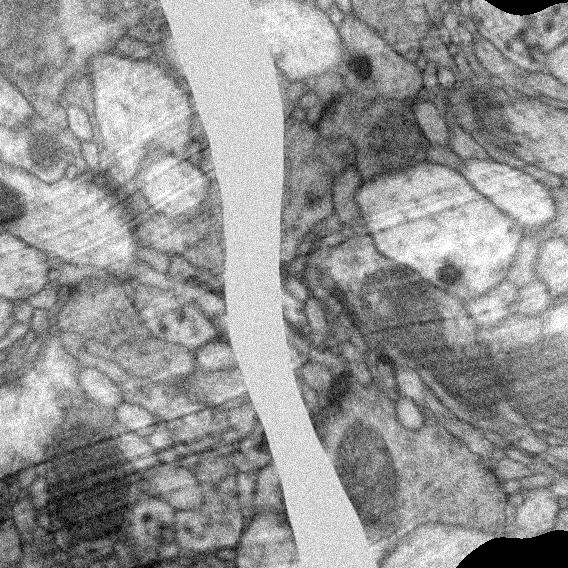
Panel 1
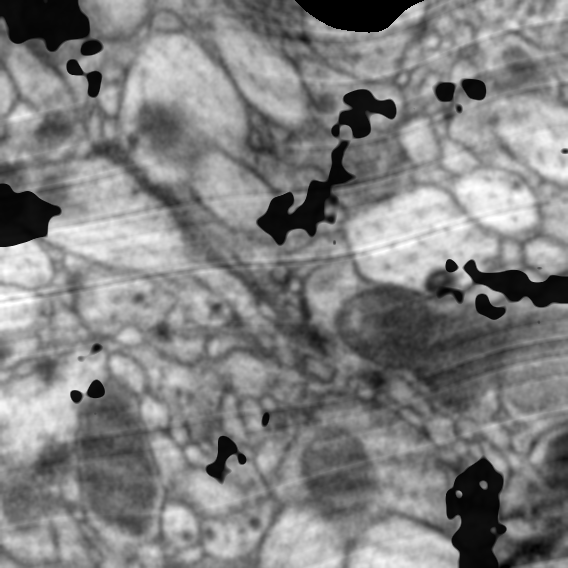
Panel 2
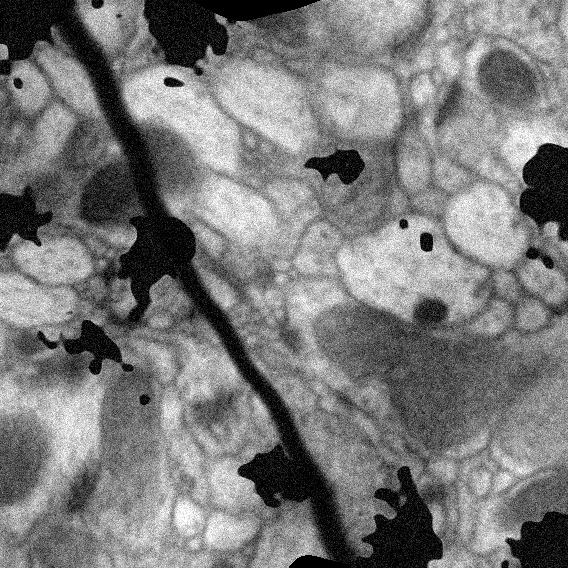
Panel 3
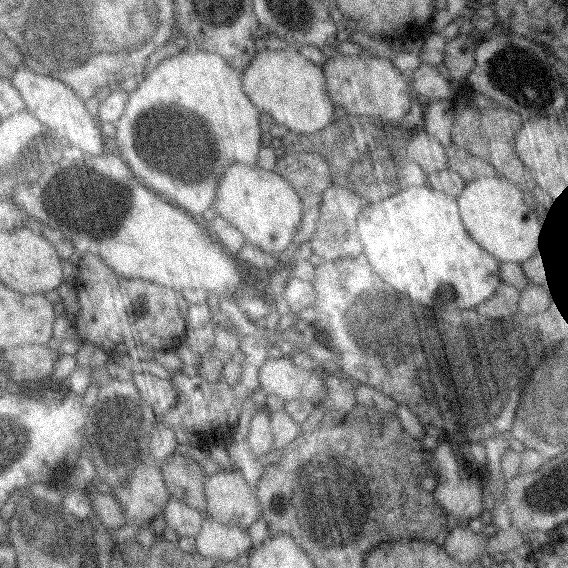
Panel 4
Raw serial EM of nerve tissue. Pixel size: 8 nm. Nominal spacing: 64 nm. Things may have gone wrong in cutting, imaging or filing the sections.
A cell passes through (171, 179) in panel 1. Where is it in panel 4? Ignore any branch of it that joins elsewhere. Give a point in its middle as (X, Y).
(262, 205)

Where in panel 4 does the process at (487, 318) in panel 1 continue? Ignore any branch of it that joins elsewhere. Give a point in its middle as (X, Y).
(503, 304)

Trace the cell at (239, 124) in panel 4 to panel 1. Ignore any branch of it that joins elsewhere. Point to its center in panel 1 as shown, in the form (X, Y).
(133, 108)

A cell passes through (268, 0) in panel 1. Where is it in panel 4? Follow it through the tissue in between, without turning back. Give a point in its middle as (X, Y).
(279, 82)

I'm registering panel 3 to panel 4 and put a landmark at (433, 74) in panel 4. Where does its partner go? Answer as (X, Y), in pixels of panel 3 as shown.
(428, 81)

